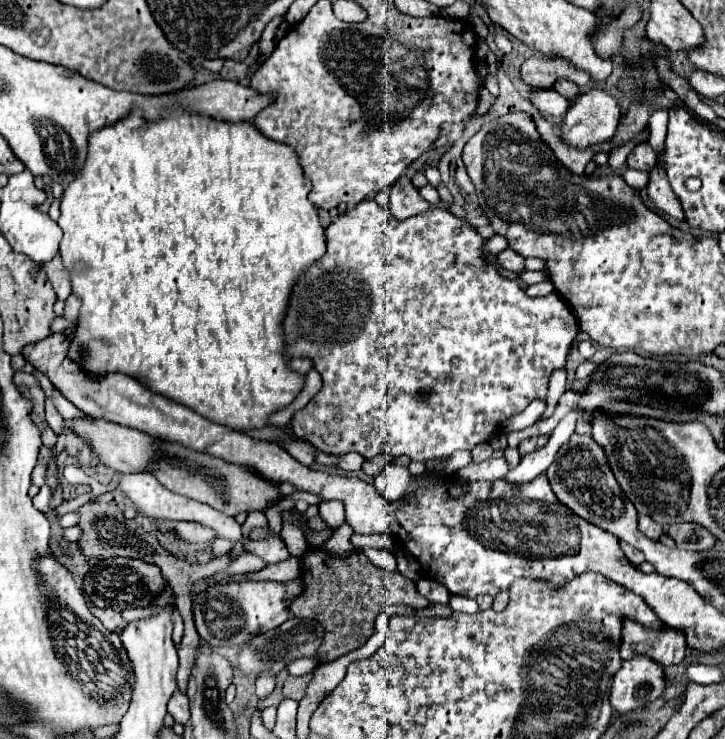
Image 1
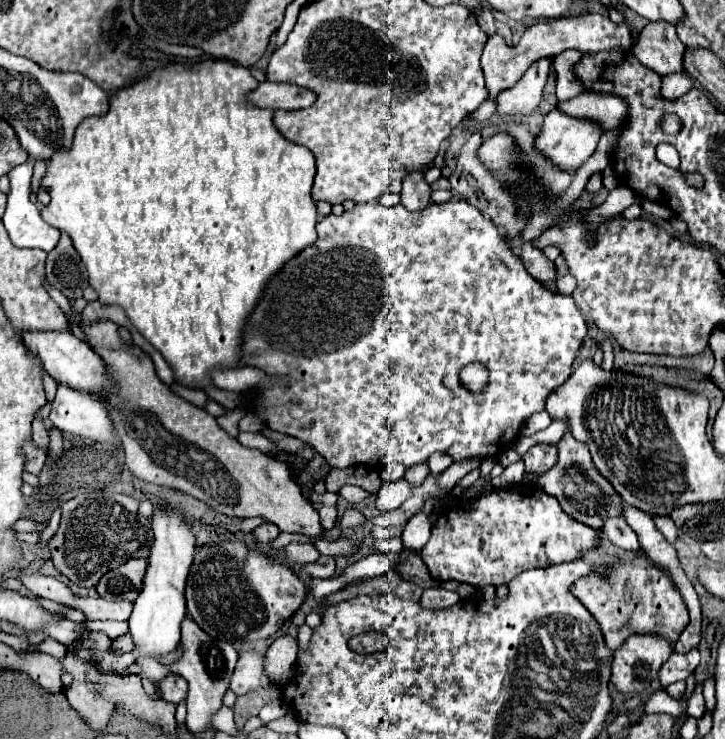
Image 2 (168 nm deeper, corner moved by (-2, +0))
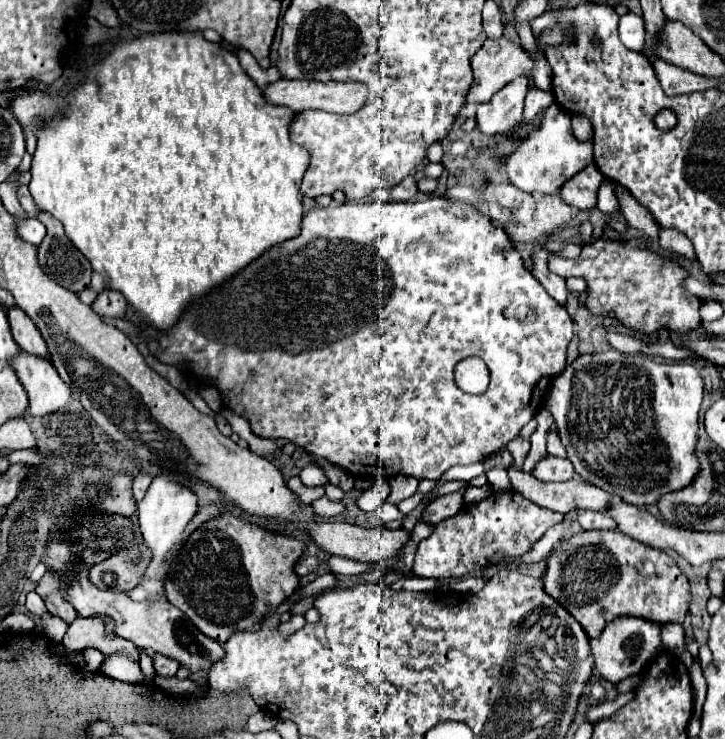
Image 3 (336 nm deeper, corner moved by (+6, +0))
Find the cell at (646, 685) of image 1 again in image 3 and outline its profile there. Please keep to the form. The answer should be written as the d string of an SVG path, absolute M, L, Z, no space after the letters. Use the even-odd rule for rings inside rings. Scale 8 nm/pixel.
M621 616L613 620L613 624L605 626L605 632L599 638L591 640L595 668L611 684L617 684L633 674L641 674L661 654L661 650L663 650L661 626L635 616Z

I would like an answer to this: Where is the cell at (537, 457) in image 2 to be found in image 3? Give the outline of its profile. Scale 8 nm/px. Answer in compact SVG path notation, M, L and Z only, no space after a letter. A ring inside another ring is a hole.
M545 454L531 470L531 474L541 482L565 482L573 478L573 464L569 460Z

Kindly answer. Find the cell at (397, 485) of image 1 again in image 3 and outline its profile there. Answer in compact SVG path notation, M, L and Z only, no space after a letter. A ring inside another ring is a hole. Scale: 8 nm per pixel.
M377 480L369 490L365 490L365 492L359 496L357 504L359 504L359 508L365 510L365 512L373 512L373 510L379 508L383 502L387 502L387 498L389 498L389 484L387 484L385 480Z

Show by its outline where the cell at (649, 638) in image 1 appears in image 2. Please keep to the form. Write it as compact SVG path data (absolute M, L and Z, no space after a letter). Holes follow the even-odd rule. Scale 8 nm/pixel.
M643 552L633 558L615 554L609 562L599 564L597 568L599 572L591 572L589 576L573 582L571 592L599 622L605 644L611 650L617 650L631 634L659 634L669 638L673 644L679 640L681 632L689 624L687 604L683 602L683 596L673 580L663 570L653 566Z

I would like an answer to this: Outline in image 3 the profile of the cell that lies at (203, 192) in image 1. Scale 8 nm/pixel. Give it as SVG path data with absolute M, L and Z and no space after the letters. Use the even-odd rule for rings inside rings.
M167 32L165 36L139 36L131 42L125 40L117 44L117 48L111 50L109 56L105 56L101 64L89 72L87 80L79 84L69 98L69 116L65 116L65 120L59 120L53 124L53 128L41 128L37 134L37 150L33 154L29 190L41 210L63 222L65 234L73 246L91 262L93 272L103 276L105 288L121 292L127 304L137 314L141 314L151 328L167 332L201 296L225 284L229 278L241 272L241 268L263 256L273 246L291 240L301 232L305 211L301 204L299 184L311 162L311 156L303 146L289 140L287 124L291 116L293 112L289 108L273 106L263 100L261 90L243 72L237 56L225 50L221 44L211 44L201 34L181 36Z

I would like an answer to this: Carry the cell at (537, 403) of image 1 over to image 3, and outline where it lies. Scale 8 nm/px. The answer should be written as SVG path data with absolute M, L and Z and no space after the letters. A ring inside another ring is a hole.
M609 350L609 352L601 352L601 354L585 354L579 356L575 362L571 362L547 388L545 392L545 406L541 404L541 408L549 410L555 418L561 442L565 444L567 452L569 452L569 460L575 466L575 474L583 480L589 482L601 490L607 490L615 496L619 496L621 500L633 504L633 506L651 506L657 504L657 500L663 494L669 492L679 492L683 488L687 488L697 474L701 472L699 460L695 456L695 448L697 448L697 418L699 418L699 408L701 408L701 398L703 398L703 380L699 376L699 370L691 364L663 364L663 362L653 362L647 356L637 356L637 354L623 354L617 350Z

